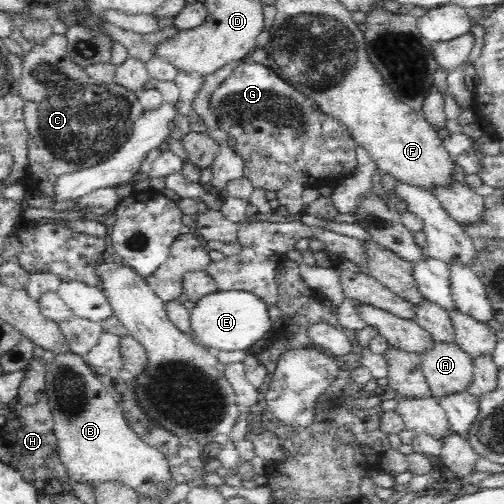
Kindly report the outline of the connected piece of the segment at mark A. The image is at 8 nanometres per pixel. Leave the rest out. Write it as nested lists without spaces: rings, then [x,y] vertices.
[[[434,341],[415,355],[433,396],[462,392],[472,378],[471,356],[455,342]]]

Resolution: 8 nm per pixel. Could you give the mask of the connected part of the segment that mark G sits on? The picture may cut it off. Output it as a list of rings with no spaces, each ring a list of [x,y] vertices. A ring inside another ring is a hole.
[[[244,60],[232,74],[218,86],[208,100],[208,108],[214,112],[218,120],[218,130],[230,136],[231,150],[244,162],[243,176],[262,192],[272,190],[280,205],[284,206],[289,215],[302,212],[302,194],[306,186],[315,188],[330,187],[331,183],[342,183],[356,176],[357,143],[344,126],[331,116],[318,110],[317,104],[303,92],[285,81],[275,69],[266,64],[257,64]]]

